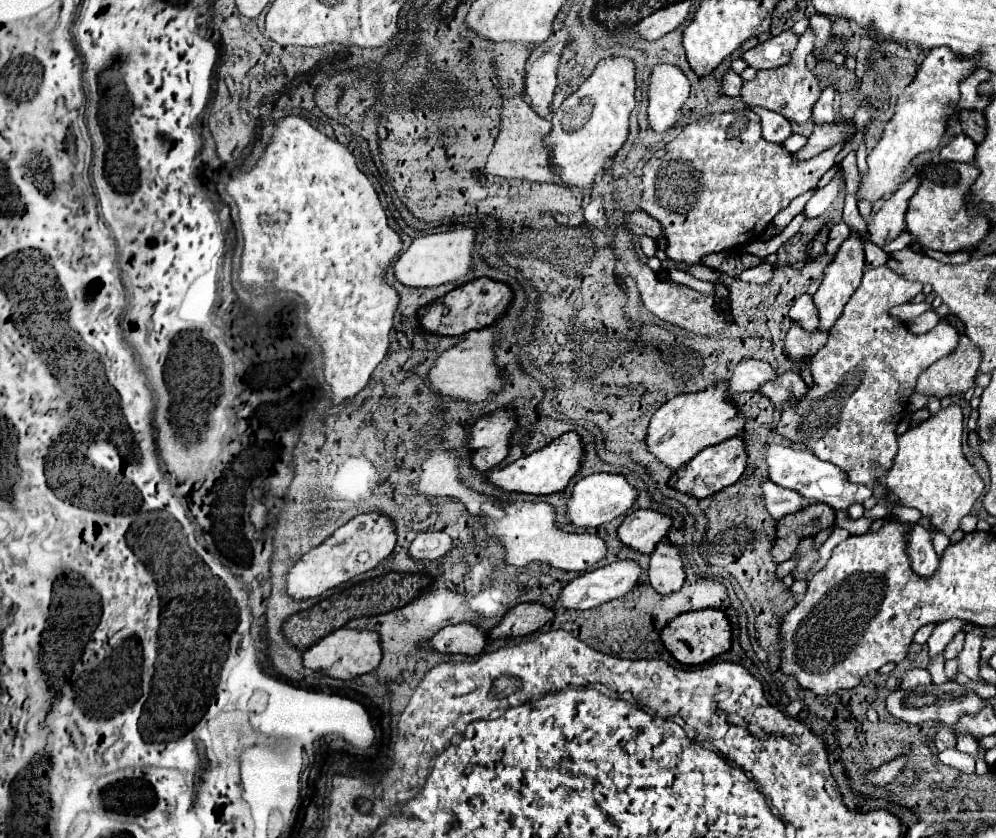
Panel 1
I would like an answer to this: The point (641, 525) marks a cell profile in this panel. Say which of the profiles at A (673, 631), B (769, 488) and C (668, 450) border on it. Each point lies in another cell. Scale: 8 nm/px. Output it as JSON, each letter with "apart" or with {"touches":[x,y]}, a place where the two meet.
{"A":"apart","B":"apart","C":"apart"}

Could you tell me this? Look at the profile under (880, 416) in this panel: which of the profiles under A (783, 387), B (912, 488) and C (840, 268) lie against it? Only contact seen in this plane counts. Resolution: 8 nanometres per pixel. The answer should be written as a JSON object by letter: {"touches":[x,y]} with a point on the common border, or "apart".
{"A":{"touches":[796,401]},"B":{"touches":[893,459]},"C":{"touches":[847,301]}}

